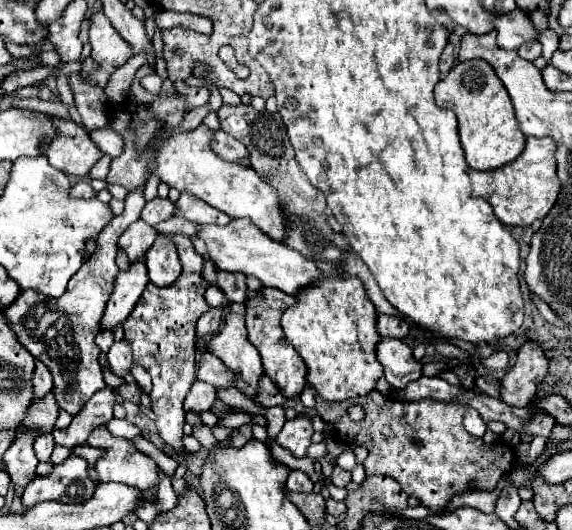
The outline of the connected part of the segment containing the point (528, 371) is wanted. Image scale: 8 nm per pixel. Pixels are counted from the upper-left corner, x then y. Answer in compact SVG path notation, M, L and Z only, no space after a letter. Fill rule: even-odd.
M525 342L519 348L515 366L501 380L501 400L509 406L527 406L537 394L537 386L547 376L547 356L539 342Z

